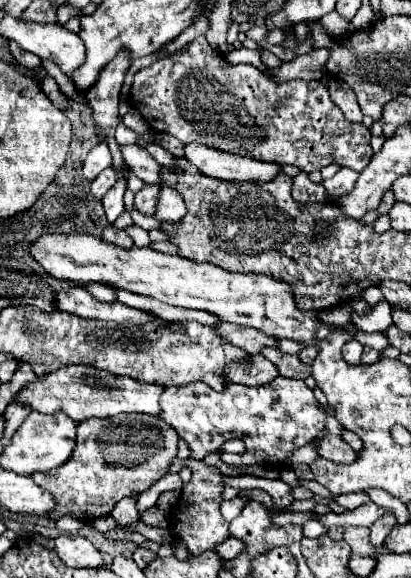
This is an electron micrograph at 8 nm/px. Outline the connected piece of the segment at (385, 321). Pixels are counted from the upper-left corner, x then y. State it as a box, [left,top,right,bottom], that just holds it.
[352,298,392,332]

